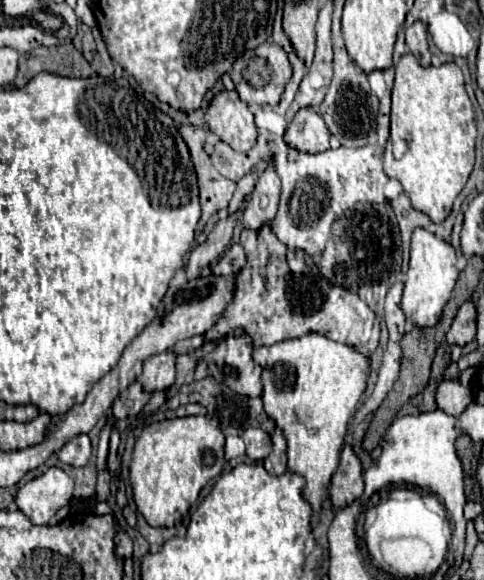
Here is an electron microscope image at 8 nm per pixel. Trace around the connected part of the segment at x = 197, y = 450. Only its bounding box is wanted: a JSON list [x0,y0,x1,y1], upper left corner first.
[130,415,226,527]

